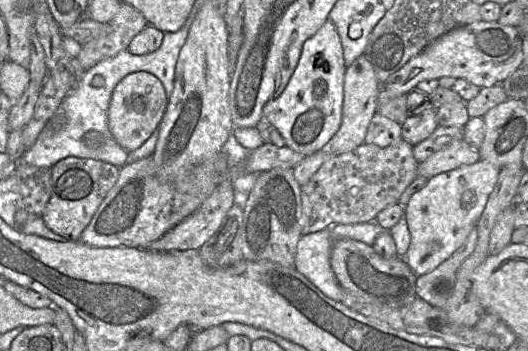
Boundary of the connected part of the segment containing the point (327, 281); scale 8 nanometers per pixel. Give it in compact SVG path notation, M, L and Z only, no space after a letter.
M371 221L357 224L333 225L320 231L302 235L297 245L295 268L327 297L343 302L344 289L340 286L330 264L331 250L334 242L339 239L353 239L372 246L376 237L384 231L389 230L385 230L376 221Z

